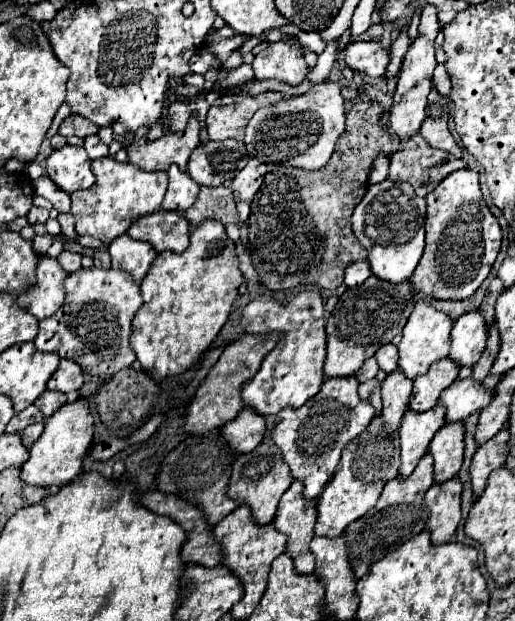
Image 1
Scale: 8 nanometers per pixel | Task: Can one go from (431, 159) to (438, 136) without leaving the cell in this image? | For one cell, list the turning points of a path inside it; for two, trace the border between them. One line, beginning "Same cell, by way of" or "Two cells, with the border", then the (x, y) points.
Two cells, with the border (420, 133), (421, 137), (432, 148), (445, 150), (456, 158), (462, 157)

